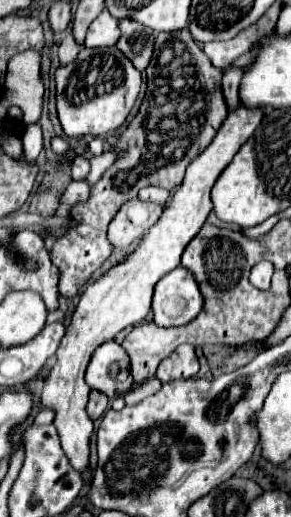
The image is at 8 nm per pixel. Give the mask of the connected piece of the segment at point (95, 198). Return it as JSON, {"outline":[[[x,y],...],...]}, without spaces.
{"outline":[[[188,29],[156,35],[154,55],[152,55],[150,65],[146,67],[146,77],[148,77],[148,89],[142,99],[142,105],[140,105],[136,117],[130,121],[126,131],[120,135],[120,139],[112,147],[118,155],[118,159],[114,161],[112,167],[108,167],[104,171],[100,181],[90,187],[88,201],[76,203],[72,207],[72,211],[70,211],[72,223],[70,223],[68,231],[64,235],[60,235],[52,245],[50,259],[60,271],[60,281],[58,281],[60,297],[78,295],[78,291],[88,283],[90,275],[96,269],[100,269],[100,265],[110,257],[112,243],[108,243],[106,229],[108,229],[108,223],[112,221],[112,217],[116,215],[116,211],[126,201],[134,199],[142,187],[156,185],[156,187],[162,187],[168,191],[178,187],[184,179],[184,169],[188,167],[188,163],[210,145],[210,141],[214,139],[216,131],[220,129],[220,125],[224,123],[224,119],[228,115],[228,107],[226,107],[226,101],[222,99],[222,85],[220,85],[222,69],[218,69],[210,63],[210,59],[196,45],[196,41],[192,39]]]}

